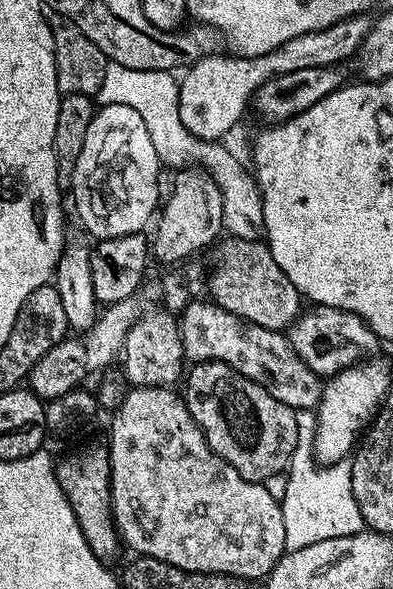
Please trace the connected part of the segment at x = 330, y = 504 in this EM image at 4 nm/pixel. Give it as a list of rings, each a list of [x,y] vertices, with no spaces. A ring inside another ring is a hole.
[[[301,411],[298,416],[299,443],[295,447],[291,462],[286,471],[269,477],[265,484],[271,496],[280,500],[283,505],[287,551],[305,549],[305,545],[317,545],[317,541],[329,541],[329,537],[356,535],[365,527],[357,497],[353,497],[350,462],[320,465],[313,450],[315,411]]]

